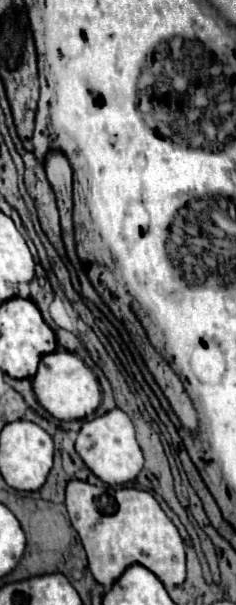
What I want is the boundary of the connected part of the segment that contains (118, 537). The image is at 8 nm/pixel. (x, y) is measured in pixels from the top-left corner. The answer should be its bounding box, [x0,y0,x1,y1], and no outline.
[65,480,185,588]

